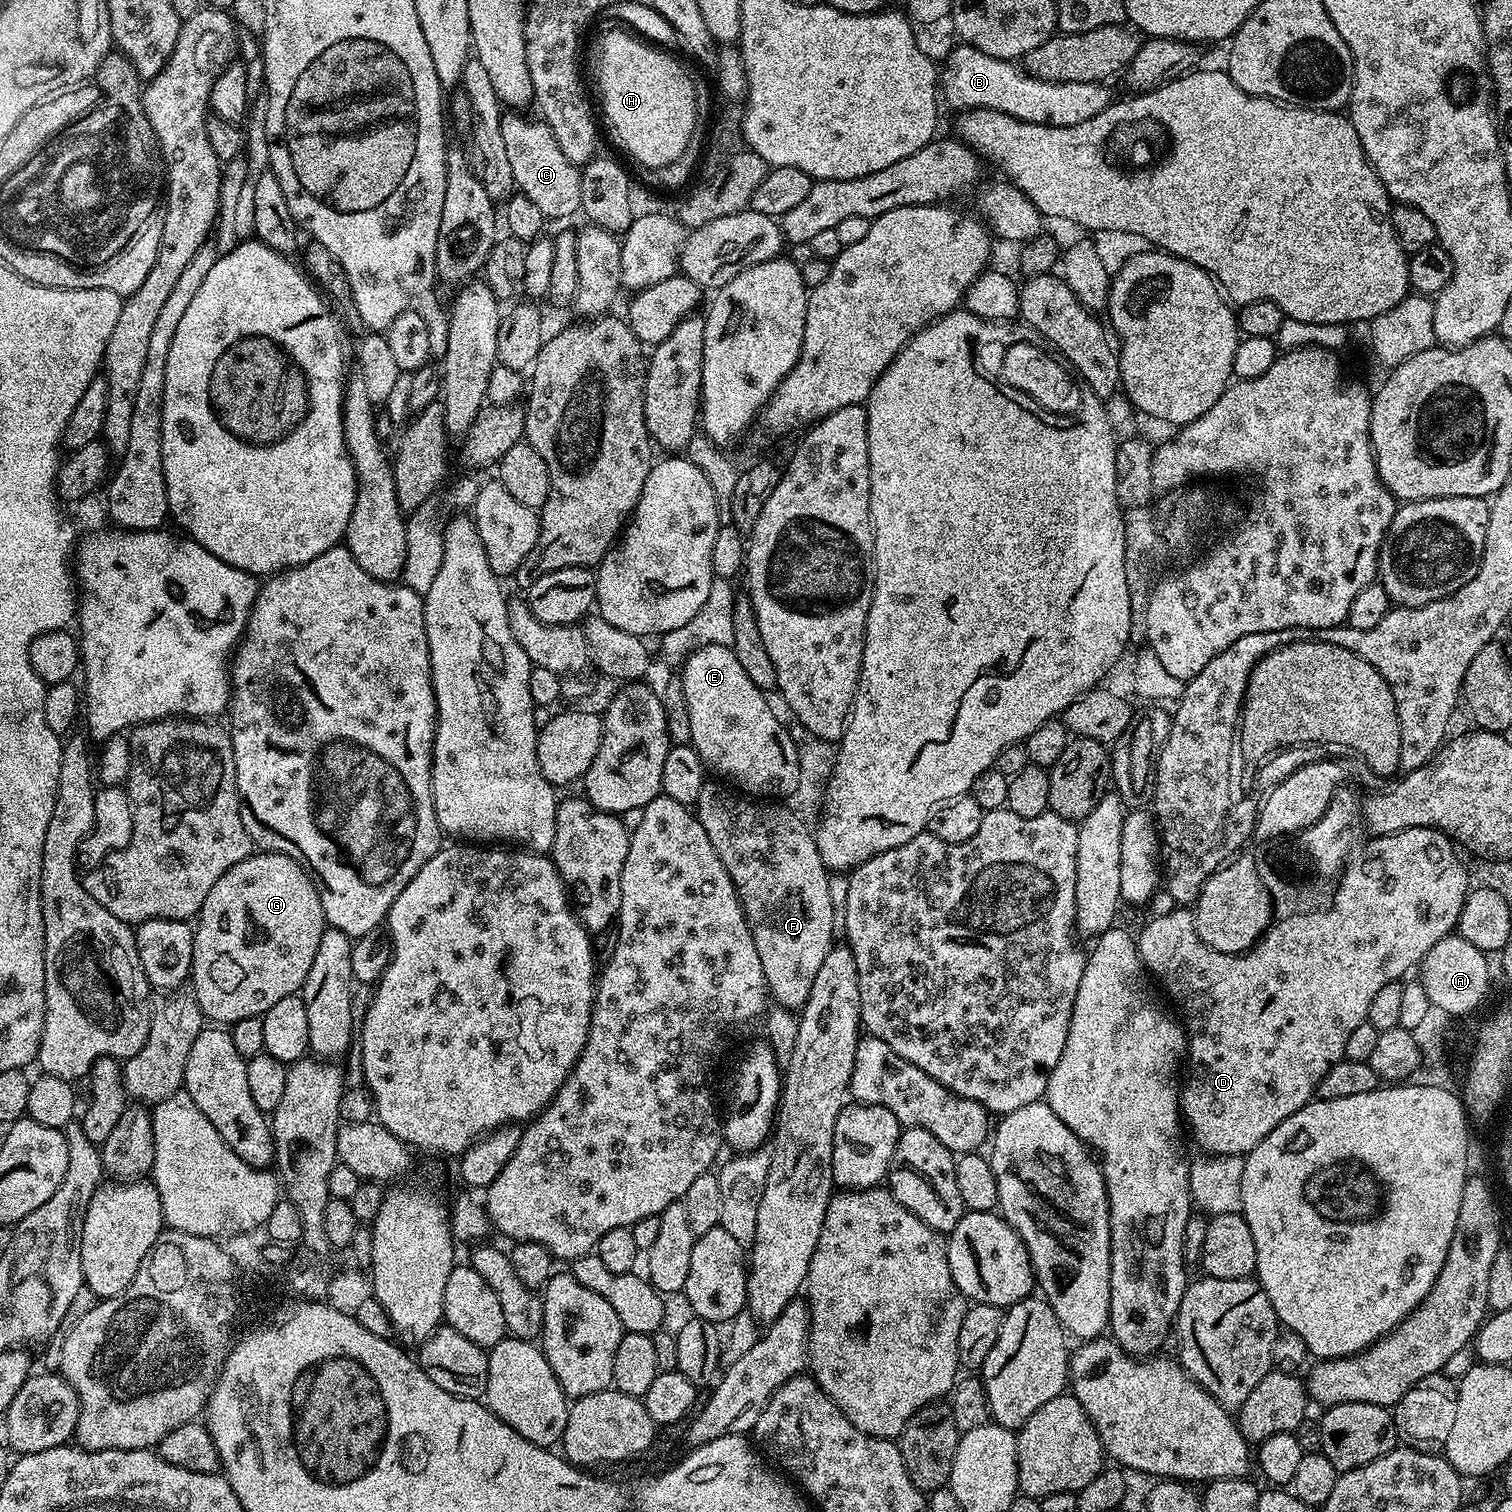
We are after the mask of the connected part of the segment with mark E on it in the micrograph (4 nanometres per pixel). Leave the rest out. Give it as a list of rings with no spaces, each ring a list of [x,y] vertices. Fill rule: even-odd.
[[[702,644],[684,657],[678,679],[686,694],[690,710],[690,743],[705,765],[724,776],[732,776],[731,783],[739,791],[753,798],[788,798],[796,791],[800,781],[800,755],[796,743],[790,738],[785,721],[779,720],[768,705],[769,697],[760,691],[742,670],[727,644]]]

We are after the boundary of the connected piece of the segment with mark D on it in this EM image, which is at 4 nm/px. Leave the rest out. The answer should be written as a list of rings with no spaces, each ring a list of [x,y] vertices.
[[[1406,828],[1395,835],[1396,847],[1393,853],[1396,856],[1396,871],[1391,873],[1392,876],[1396,875],[1396,880],[1400,880],[1400,884],[1392,880],[1392,888],[1376,888],[1376,892],[1372,892],[1372,904],[1376,904],[1376,896],[1380,896],[1380,916],[1372,916],[1372,920],[1340,920],[1340,912],[1332,912],[1324,916],[1299,916],[1299,919],[1285,915],[1283,920],[1277,919],[1273,923],[1249,952],[1240,952],[1237,956],[1222,954],[1206,946],[1196,933],[1193,913],[1184,906],[1177,906],[1170,914],[1152,916],[1149,924],[1141,930],[1140,936],[1138,932],[1140,960],[1144,963],[1145,969],[1164,983],[1165,990],[1176,999],[1177,1006],[1184,1011],[1182,1020],[1188,1035],[1186,1064],[1192,1067],[1192,1073],[1189,1074],[1188,1081],[1183,1081],[1182,1084],[1180,1110],[1187,1127],[1188,1124],[1192,1127],[1193,1138],[1204,1147],[1202,1149],[1205,1153],[1213,1156],[1243,1157],[1252,1152],[1254,1146],[1258,1146],[1258,1142],[1262,1142],[1262,1138],[1266,1138],[1266,1134],[1274,1130],[1274,1126],[1290,1118],[1290,1114],[1302,1110],[1302,1106],[1306,1106],[1316,1096],[1316,1087],[1320,1079],[1335,1064],[1344,1059],[1350,1033],[1367,1021],[1370,1002],[1374,1002],[1378,990],[1382,990],[1382,986],[1395,984],[1401,978],[1407,977],[1409,975],[1407,972],[1411,968],[1413,971],[1420,964],[1430,948],[1440,939],[1449,936],[1457,927],[1463,902],[1470,891],[1470,883],[1468,884],[1468,872],[1464,869],[1463,862],[1456,857],[1457,849],[1453,841],[1436,828]]]

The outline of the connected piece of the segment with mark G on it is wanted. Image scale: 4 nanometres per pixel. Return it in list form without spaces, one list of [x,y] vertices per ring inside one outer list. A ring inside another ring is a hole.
[[[260,850],[251,856],[247,856],[247,858],[235,864],[230,870],[226,870],[226,874],[222,874],[222,878],[218,878],[218,882],[214,882],[214,890],[210,890],[210,894],[206,894],[206,902],[200,907],[200,911],[195,917],[192,934],[190,988],[191,991],[196,993],[196,1001],[200,1009],[204,1011],[205,1017],[217,1025],[231,1026],[242,1018],[263,1016],[264,1013],[270,1010],[270,1006],[274,1006],[274,1002],[278,1002],[281,998],[286,998],[287,996],[297,995],[306,982],[310,964],[314,961],[314,954],[317,953],[318,944],[322,939],[325,927],[324,911],[322,910],[322,902],[318,898],[316,883],[309,876],[307,868],[294,858],[290,858],[286,854]]]

